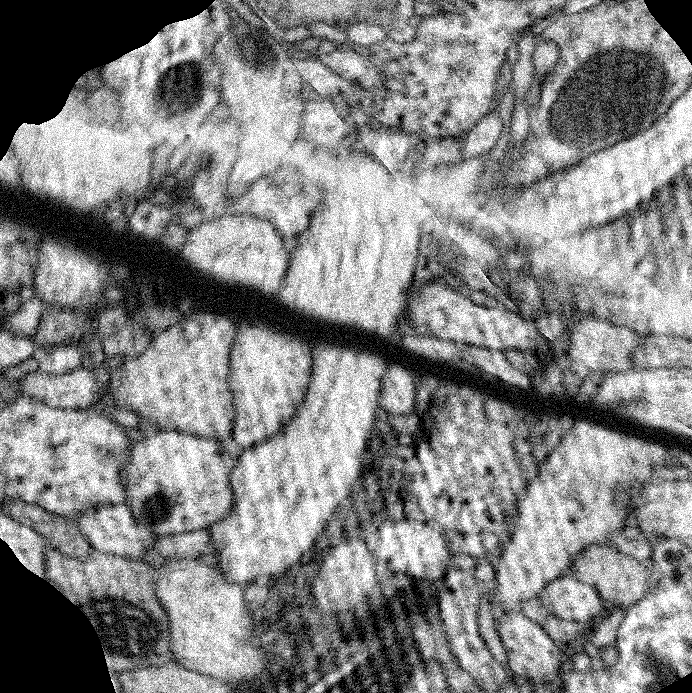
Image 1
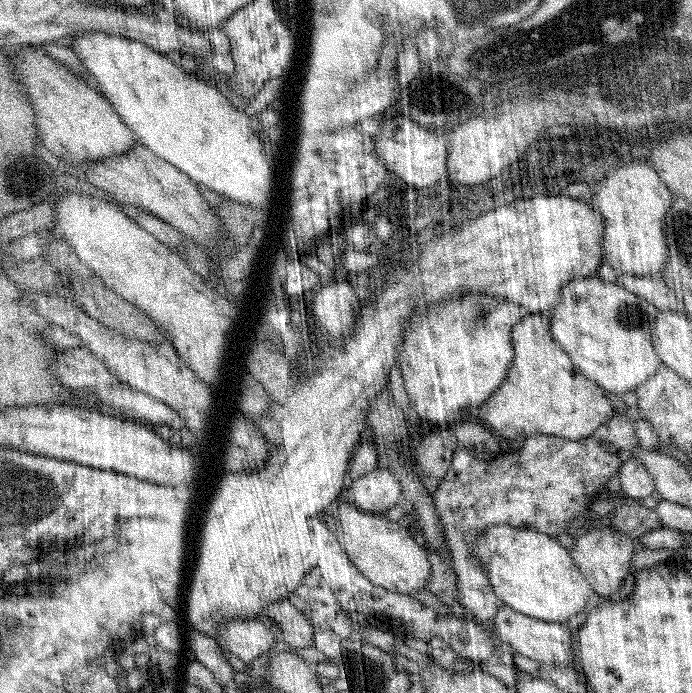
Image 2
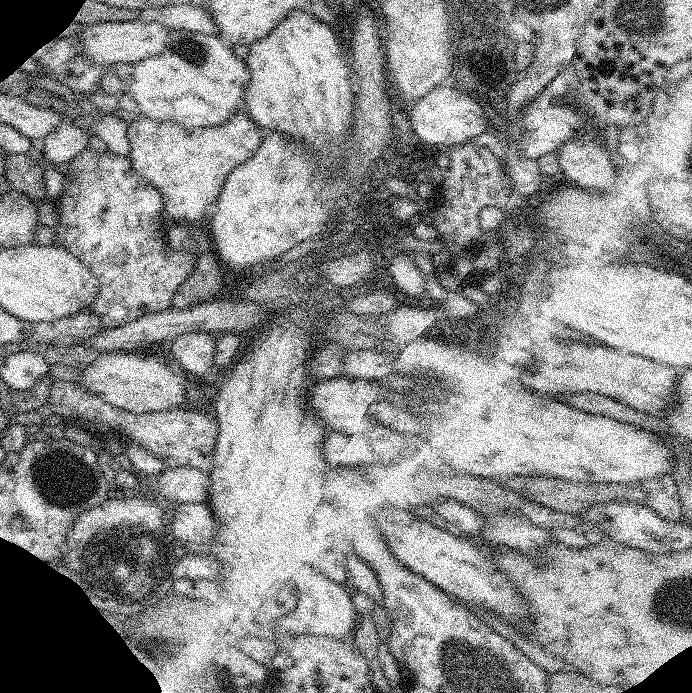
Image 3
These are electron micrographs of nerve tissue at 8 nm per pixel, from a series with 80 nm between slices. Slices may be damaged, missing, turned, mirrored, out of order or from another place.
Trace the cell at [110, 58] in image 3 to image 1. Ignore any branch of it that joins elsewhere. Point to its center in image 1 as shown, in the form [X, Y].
[112, 528]

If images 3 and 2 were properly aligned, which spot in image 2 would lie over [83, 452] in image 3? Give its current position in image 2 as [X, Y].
[371, 645]

